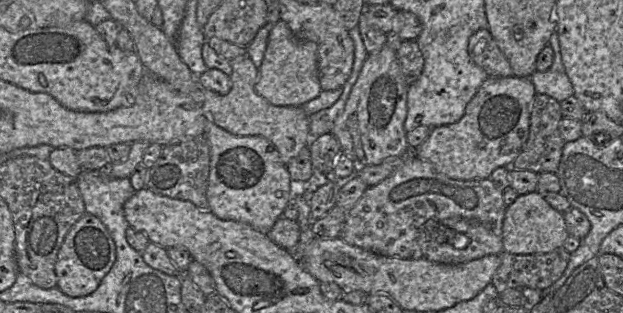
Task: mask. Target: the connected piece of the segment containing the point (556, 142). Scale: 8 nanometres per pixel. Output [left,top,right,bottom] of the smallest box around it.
[507,93,564,173]

